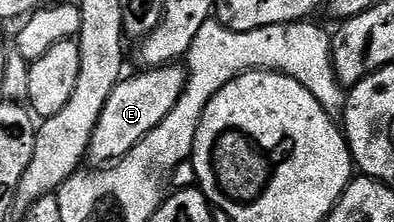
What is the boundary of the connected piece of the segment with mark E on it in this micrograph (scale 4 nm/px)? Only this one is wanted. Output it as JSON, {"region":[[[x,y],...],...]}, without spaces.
{"region":[[[179,63],[163,64],[161,68],[149,68],[141,73],[141,76],[122,78],[118,86],[110,90],[110,98],[106,98],[102,114],[98,114],[98,126],[94,126],[88,146],[86,156],[96,163],[93,165],[115,164],[130,154],[130,150],[134,150],[134,146],[138,146],[138,142],[142,142],[142,138],[146,138],[146,134],[150,134],[150,130],[154,130],[154,126],[158,126],[158,122],[162,122],[170,110],[174,110],[188,81],[188,73]]]}

